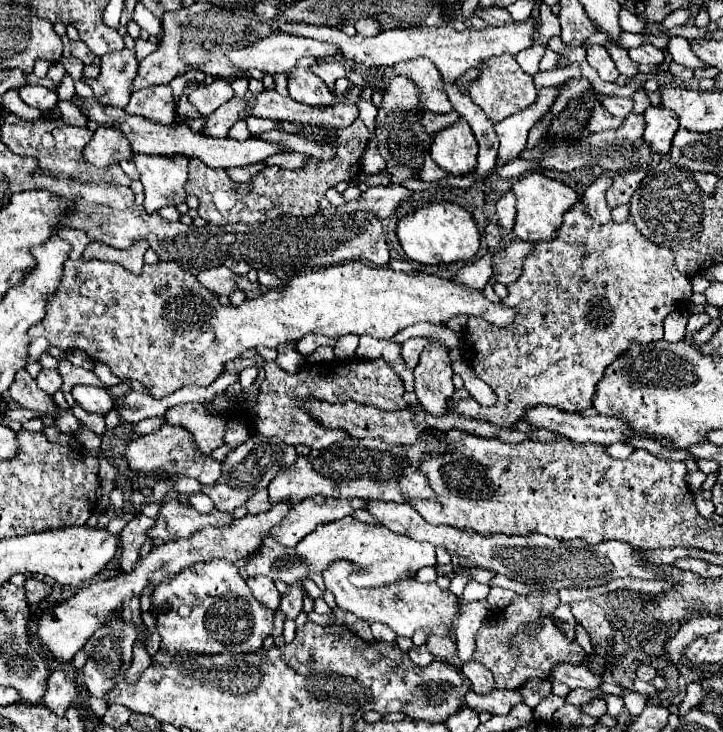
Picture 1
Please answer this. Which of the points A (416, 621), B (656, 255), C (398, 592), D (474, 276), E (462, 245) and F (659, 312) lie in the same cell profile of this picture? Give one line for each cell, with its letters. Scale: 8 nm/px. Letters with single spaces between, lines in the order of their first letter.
A C
B F
D
E

